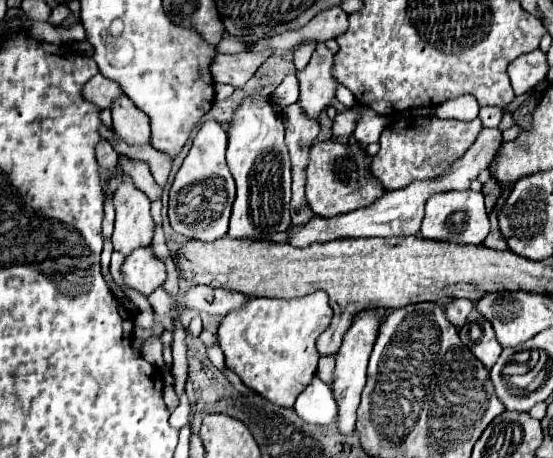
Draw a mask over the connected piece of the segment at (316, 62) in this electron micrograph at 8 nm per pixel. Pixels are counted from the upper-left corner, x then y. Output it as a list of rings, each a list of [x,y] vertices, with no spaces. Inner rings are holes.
[[[318,44],[310,64],[304,70],[296,72],[300,88],[298,104],[302,112],[316,122],[320,120],[320,112],[332,102],[334,90],[338,86],[336,78],[330,74],[332,64],[334,54],[326,48],[326,44]]]

